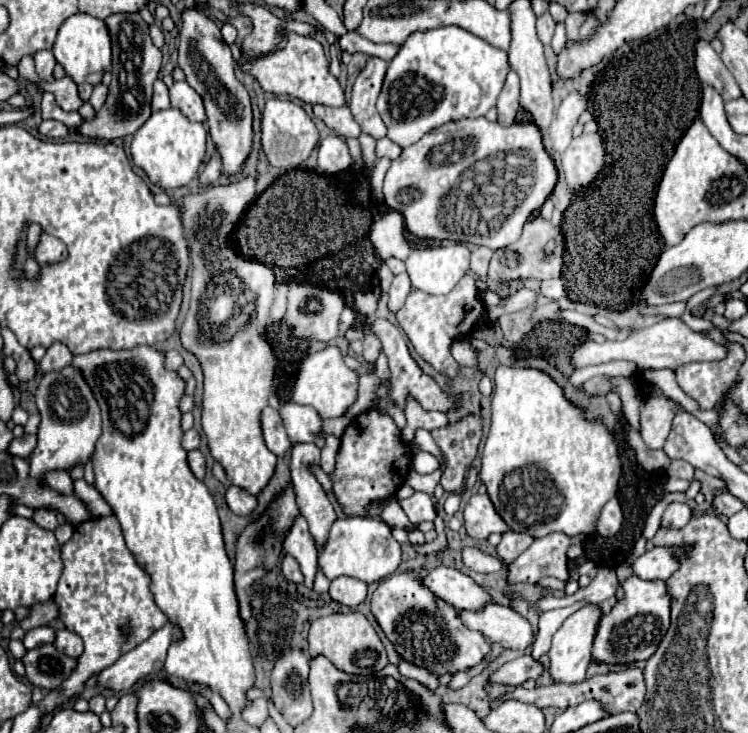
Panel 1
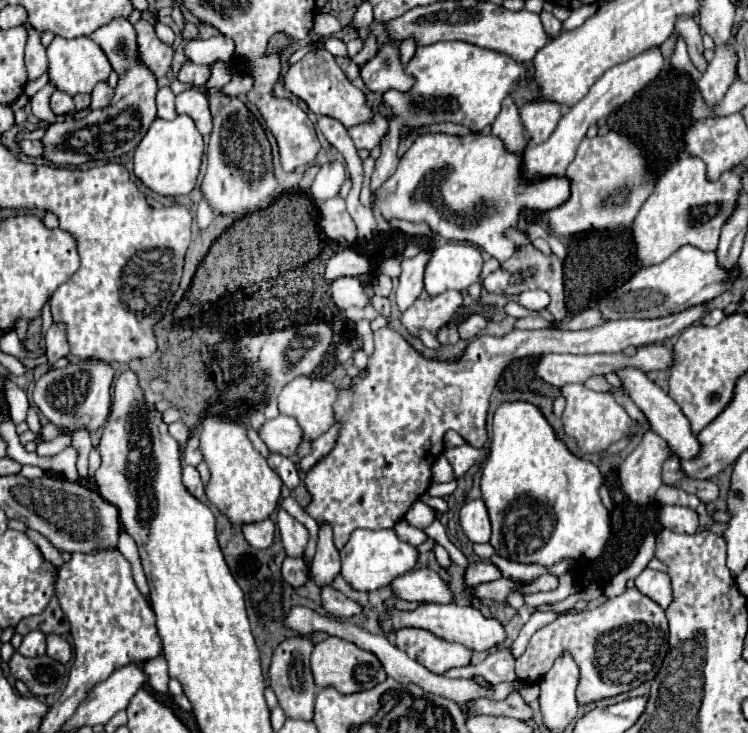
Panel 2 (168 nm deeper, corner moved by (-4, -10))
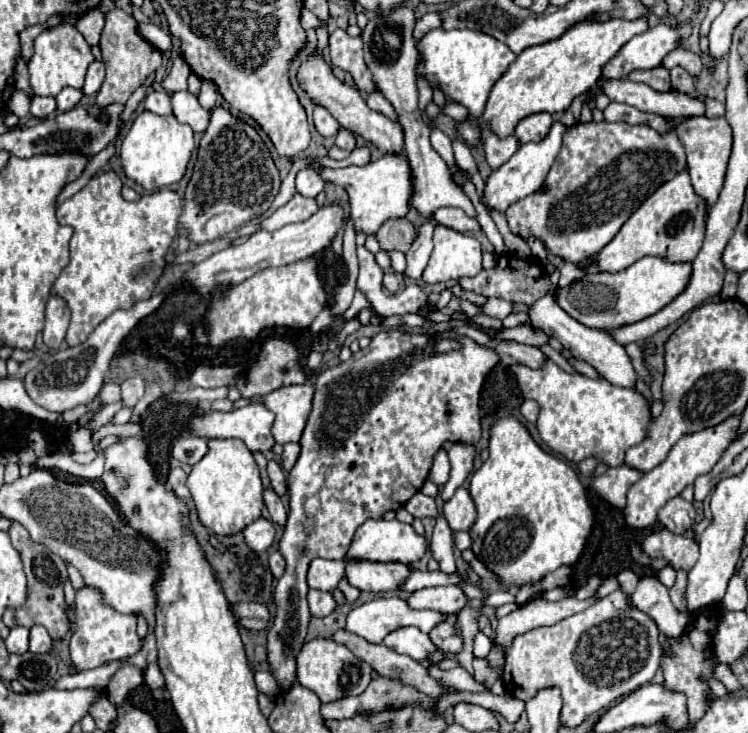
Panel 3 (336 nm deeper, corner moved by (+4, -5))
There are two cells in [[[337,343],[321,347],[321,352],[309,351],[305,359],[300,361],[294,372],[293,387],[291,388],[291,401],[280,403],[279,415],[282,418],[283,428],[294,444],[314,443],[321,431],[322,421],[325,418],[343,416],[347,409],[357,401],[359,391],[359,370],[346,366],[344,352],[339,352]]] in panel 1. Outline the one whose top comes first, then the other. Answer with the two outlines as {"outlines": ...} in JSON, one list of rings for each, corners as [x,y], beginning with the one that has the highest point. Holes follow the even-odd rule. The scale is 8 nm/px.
{"outlines":[[[[337,343],[328,344],[321,347],[321,352],[309,351],[305,359],[300,361],[294,372],[293,387],[291,388],[291,401],[302,406],[311,406],[317,411],[322,421],[325,418],[337,418],[343,416],[347,409],[357,401],[359,391],[359,370],[346,366],[344,362],[344,352],[339,352],[335,346]]],[[[289,401],[280,403],[278,411],[292,445],[314,443],[322,426],[322,418],[316,410],[311,406],[302,406],[302,404]]]]}

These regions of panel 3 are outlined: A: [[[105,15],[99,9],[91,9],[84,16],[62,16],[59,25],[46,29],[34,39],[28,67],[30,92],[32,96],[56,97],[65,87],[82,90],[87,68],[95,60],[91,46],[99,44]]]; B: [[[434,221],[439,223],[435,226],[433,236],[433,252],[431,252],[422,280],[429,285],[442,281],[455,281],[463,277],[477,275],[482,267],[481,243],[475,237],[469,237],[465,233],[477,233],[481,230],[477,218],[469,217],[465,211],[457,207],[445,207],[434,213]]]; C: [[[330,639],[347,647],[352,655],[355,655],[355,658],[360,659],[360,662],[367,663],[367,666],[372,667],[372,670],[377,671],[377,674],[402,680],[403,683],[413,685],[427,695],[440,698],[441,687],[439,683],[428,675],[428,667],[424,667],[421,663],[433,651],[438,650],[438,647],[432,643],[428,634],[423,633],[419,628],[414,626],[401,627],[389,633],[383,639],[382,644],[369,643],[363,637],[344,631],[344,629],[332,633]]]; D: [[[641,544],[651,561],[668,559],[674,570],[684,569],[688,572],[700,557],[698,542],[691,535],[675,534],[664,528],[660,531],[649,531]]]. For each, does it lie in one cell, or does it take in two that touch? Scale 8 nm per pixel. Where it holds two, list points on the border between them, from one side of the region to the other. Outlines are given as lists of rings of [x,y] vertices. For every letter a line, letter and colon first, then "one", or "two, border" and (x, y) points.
A: two, border (78, 16), (75, 26), (90, 46)
B: two, border (439, 224), (444, 224), (464, 234)
C: two, border (381, 644), (401, 654), (407, 654), (420, 662)
D: one

